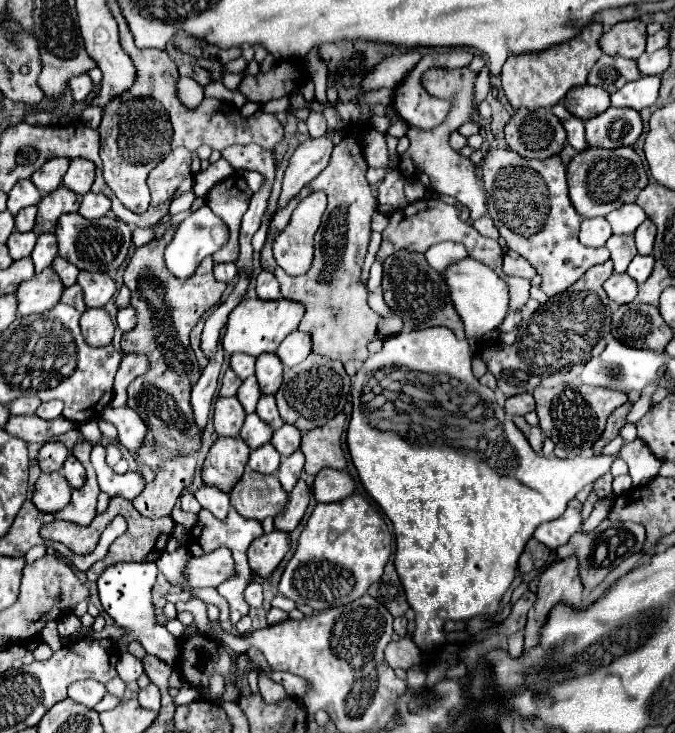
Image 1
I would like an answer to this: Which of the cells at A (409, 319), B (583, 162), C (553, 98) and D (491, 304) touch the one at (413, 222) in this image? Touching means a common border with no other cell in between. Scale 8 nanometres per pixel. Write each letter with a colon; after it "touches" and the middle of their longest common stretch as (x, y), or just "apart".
A: touches (406, 250)
B: apart
C: apart
D: touches (496, 274)

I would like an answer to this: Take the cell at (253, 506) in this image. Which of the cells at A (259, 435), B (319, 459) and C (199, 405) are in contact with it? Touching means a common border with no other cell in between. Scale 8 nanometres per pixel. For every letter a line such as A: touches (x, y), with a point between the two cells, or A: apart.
A: apart
B: apart
C: apart

